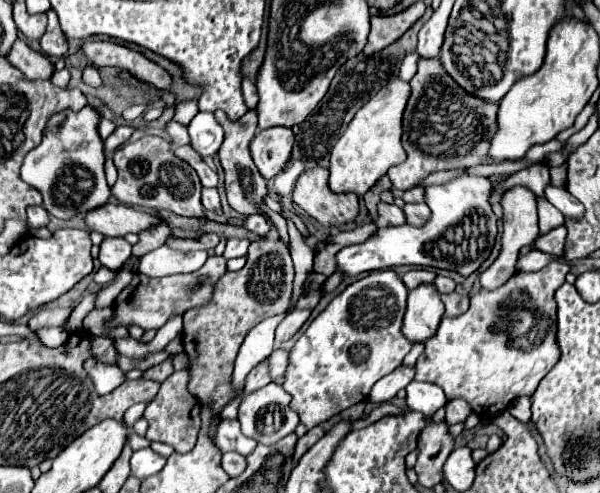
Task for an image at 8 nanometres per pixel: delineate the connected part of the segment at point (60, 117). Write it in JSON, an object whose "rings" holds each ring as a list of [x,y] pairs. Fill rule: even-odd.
{"rings":[[[85,104],[81,110],[63,110],[51,114],[43,142],[31,150],[21,166],[21,178],[43,194],[43,206],[55,218],[67,220],[75,214],[107,204],[111,190],[105,178],[105,146],[99,136],[101,112]]]}

